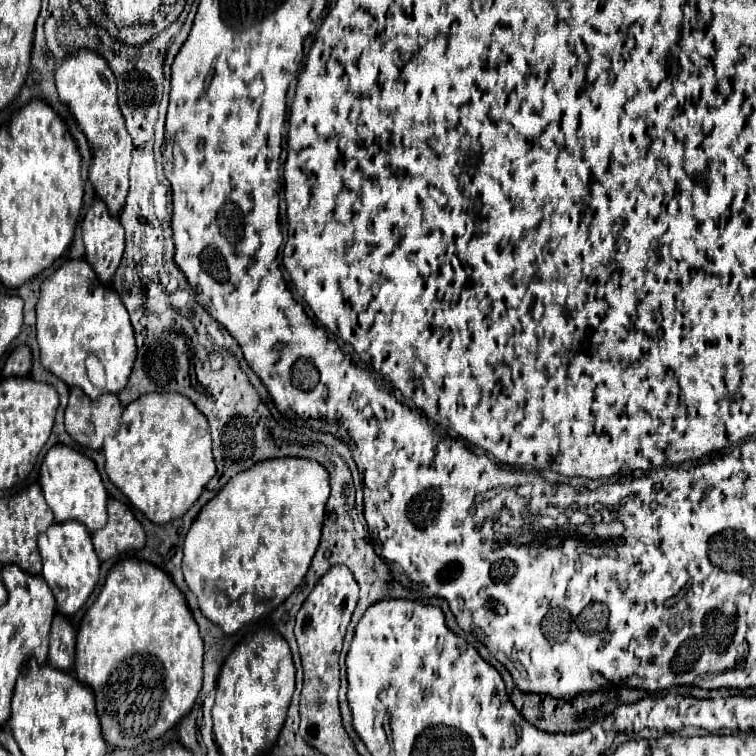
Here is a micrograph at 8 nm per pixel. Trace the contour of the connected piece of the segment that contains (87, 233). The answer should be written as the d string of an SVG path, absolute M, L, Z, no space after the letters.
M96 200L88 208L82 222L82 238L86 246L84 258L92 264L100 282L108 284L124 252L124 228L102 200Z

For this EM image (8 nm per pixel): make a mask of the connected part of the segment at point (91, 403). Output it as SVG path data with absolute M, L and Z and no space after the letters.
M70 388L66 430L78 444L100 450L102 440L118 432L120 416L122 404L116 394L104 392L98 400L92 400L80 388Z

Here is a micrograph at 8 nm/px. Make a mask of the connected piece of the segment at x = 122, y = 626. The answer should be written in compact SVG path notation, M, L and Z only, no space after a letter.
M136 558L120 560L110 568L102 592L80 622L76 678L94 690L102 732L112 748L132 750L138 744L152 742L186 716L202 688L202 638L184 594L164 570Z

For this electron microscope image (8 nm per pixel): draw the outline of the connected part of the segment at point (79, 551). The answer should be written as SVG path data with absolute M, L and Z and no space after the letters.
M54 522L46 532L38 536L38 550L44 562L42 576L54 592L58 612L64 616L78 612L86 604L88 596L94 592L100 570L100 560L96 560L88 528L84 528L84 524L80 522L64 522L64 524Z

